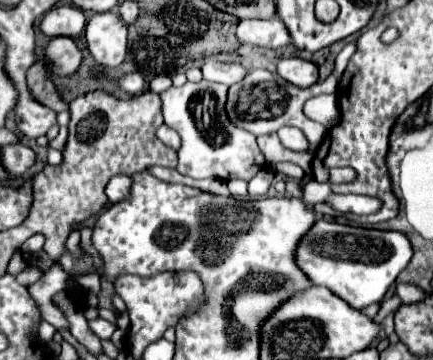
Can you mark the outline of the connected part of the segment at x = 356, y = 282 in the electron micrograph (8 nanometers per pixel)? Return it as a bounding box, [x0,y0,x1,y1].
[295,218,411,310]

